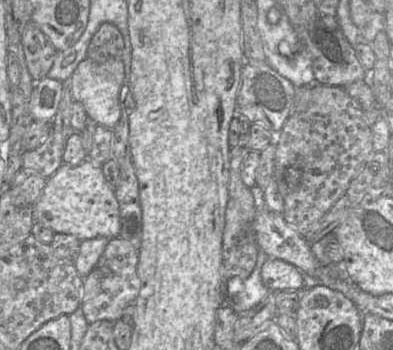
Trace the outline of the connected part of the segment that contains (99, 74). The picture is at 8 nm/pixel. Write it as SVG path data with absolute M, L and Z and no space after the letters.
M90 58L81 61L70 80L61 81L69 87L73 101L80 102L89 118L97 124L113 129L120 118L119 89L125 78L125 66L121 58L96 62Z

